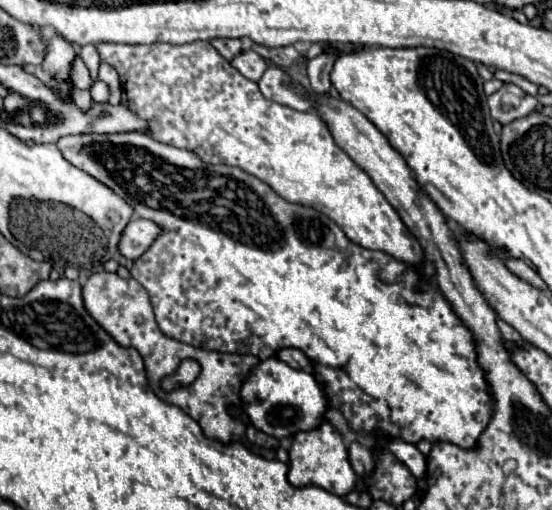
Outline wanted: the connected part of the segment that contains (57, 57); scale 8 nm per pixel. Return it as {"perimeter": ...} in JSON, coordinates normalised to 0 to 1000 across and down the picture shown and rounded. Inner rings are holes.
{"perimeter":[[[98,69],[98,76],[83,80],[87,104],[76,127],[47,127],[43,135],[58,147],[65,147],[72,159],[80,159],[87,171],[98,171],[109,190],[120,190],[127,182],[127,135],[130,120],[138,112],[134,92],[109,69]]]}

